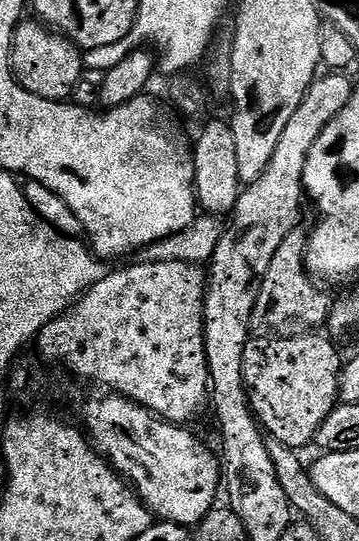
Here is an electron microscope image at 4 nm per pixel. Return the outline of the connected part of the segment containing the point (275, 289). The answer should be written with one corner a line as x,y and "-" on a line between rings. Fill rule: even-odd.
304,229
291,231
278,245
278,253
274,253
270,261
270,269
266,269
266,281
262,281
262,289
258,293
258,301
252,314
252,335
268,337
280,333
283,327
291,323
301,323
304,329
320,329
327,324
332,313
333,300
328,299
324,291
319,291
317,284
308,273
304,258
308,252
309,232

